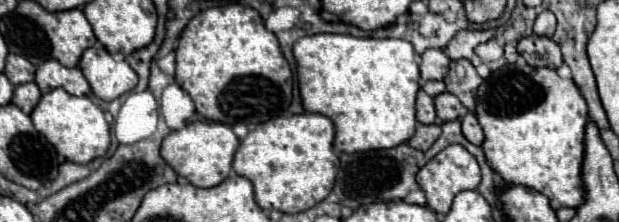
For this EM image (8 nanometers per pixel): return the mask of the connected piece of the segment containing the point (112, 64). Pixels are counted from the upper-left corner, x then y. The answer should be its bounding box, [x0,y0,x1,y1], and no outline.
[78,43,138,101]

